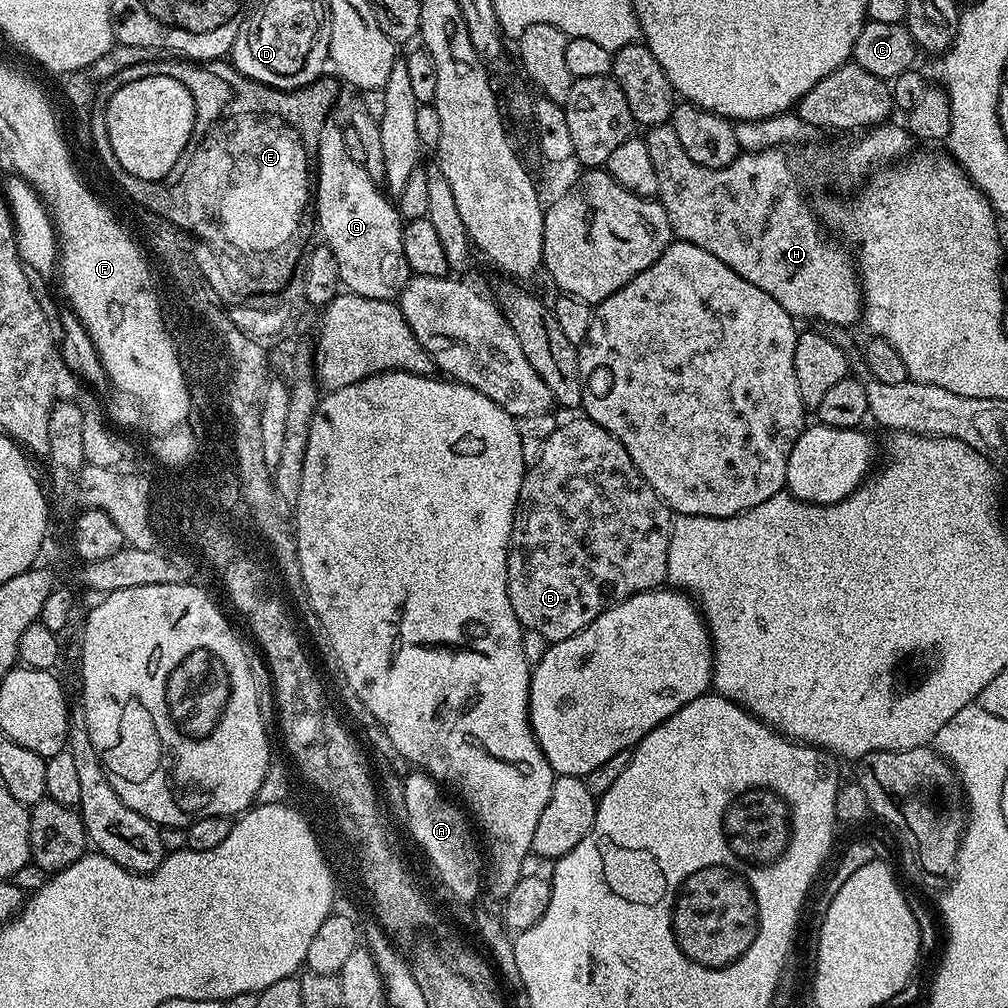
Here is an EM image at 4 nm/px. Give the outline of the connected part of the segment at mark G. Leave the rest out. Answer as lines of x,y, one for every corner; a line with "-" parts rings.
329,122
322,128
321,140
314,151
314,168
315,171
316,168
320,171
314,176
314,220
319,234
321,232
324,235
323,243
338,258
341,285
355,296
395,301
410,279
406,254
402,250
402,217
393,201
382,191
381,185
364,169
364,165
350,158
350,150
346,150
346,138
341,125

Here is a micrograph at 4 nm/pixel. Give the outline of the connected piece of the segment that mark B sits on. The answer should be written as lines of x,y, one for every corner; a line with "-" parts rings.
579,418
572,420
569,424
557,423
554,434
546,438
546,446
542,446
542,454
538,462
531,465
524,473
522,490
518,494
516,503
516,513
512,523
512,540
508,544
508,593
510,594
510,606
514,606
514,614
518,618
521,628
529,632
542,634
550,642
565,640
578,630
582,630
598,614
602,614
607,608
614,604
619,604
621,600
630,598
639,592
653,591
665,583
668,579
668,551
670,550
670,534
672,533
672,521
674,513
667,504
664,503
653,488
642,478
642,474
634,466
630,454
602,426
598,426
592,420

